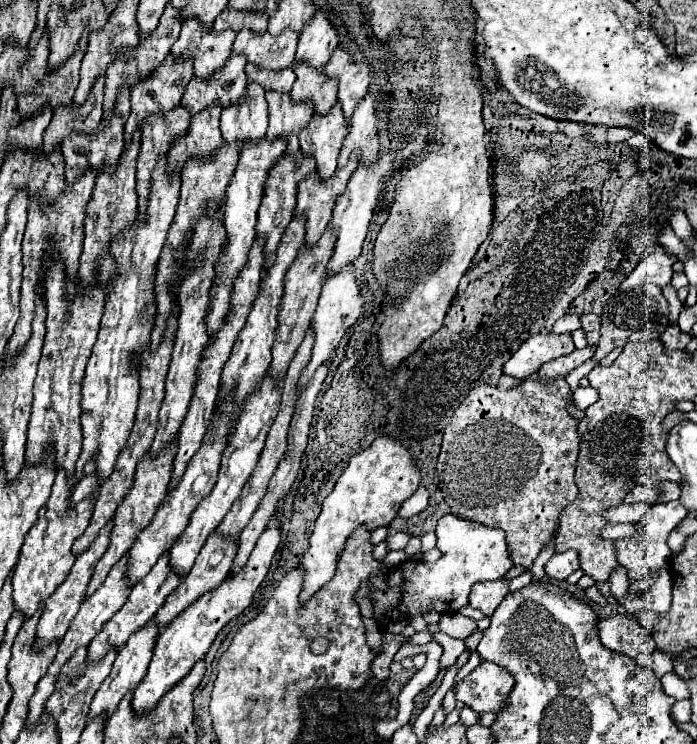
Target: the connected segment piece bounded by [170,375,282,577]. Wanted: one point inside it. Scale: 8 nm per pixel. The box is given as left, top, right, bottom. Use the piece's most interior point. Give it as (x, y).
(239, 460)

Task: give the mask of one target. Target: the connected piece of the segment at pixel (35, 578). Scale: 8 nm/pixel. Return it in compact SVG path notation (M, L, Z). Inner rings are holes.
M62 471L56 473L50 503L46 503L46 507L42 507L42 511L38 515L38 521L42 521L42 523L36 523L28 531L26 543L22 545L22 555L12 573L12 589L14 589L12 599L14 599L16 611L22 613L24 619L30 619L40 607L44 607L48 597L66 579L66 575L76 559L74 555L70 555L70 547L84 533L86 525L90 523L94 499L86 499L86 503L80 503L78 507L72 507L72 503L70 503L72 487L76 481L78 481L78 477L66 479L66 475L62 475ZM70 511L74 511L74 515L70 515Z

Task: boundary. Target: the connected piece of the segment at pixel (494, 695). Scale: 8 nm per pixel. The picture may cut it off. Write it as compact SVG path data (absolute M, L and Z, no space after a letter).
M480 661L480 665L468 677L456 683L454 693L460 703L472 707L478 713L496 713L498 707L502 707L506 701L512 685L514 677L506 669L490 661Z

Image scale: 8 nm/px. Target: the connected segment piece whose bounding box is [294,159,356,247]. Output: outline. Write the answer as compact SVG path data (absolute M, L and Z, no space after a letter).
M354 159L348 161L346 167L338 169L328 181L320 181L318 173L310 175L310 179L304 179L298 185L298 203L294 209L294 217L304 215L306 217L306 247L314 247L320 237L324 235L332 211L336 207L336 201L340 193L346 189L346 183L350 175L356 171Z

